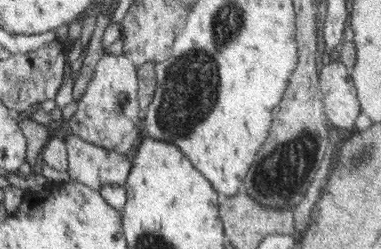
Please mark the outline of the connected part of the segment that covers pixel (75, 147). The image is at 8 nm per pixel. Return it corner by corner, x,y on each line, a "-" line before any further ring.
69,129
65,141
68,155
68,168
66,171
71,180
82,183
98,192
101,185
120,185
124,187
127,175
131,171
131,159
127,159
125,155
120,153
89,144
89,142
73,136

